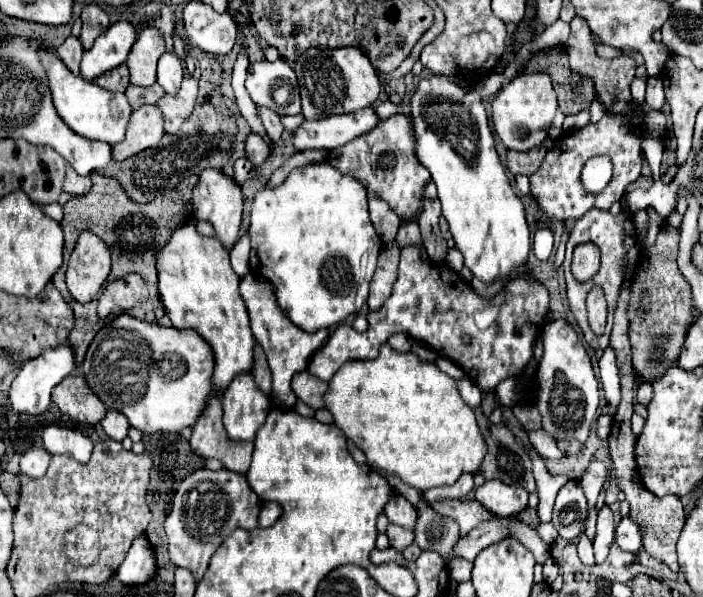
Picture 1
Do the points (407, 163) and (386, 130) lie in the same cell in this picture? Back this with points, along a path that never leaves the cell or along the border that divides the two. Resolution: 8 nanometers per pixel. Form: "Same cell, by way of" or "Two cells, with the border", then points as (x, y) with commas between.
Same cell, by way of (404, 142)

